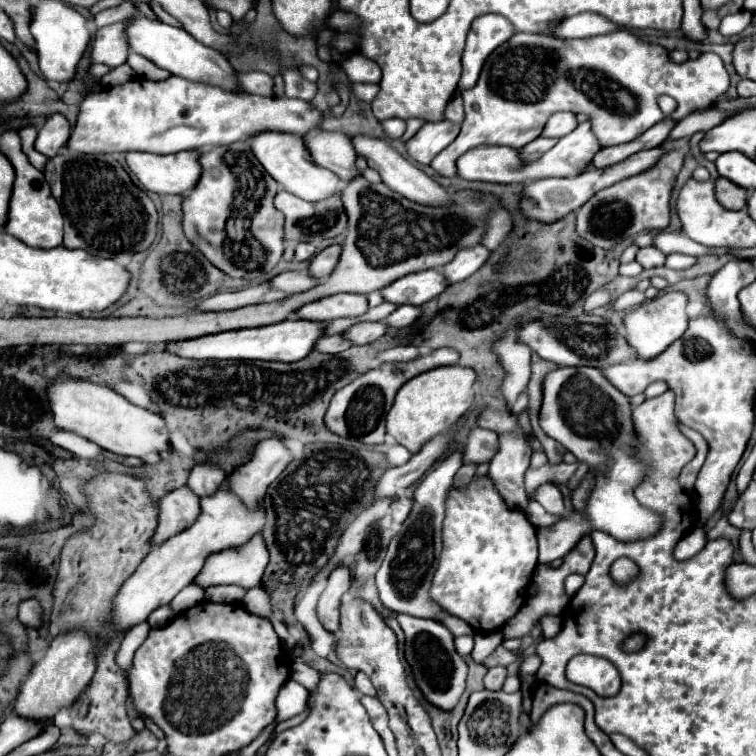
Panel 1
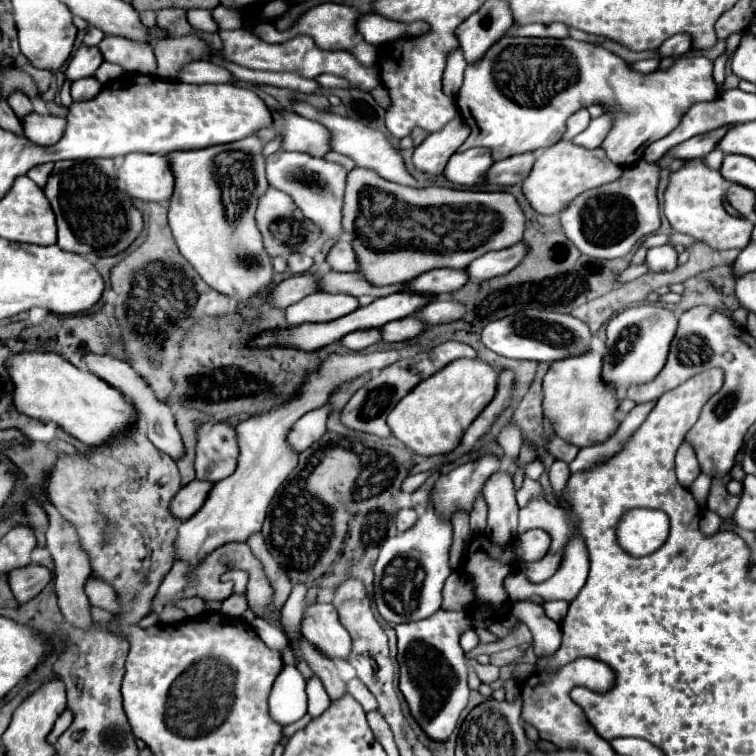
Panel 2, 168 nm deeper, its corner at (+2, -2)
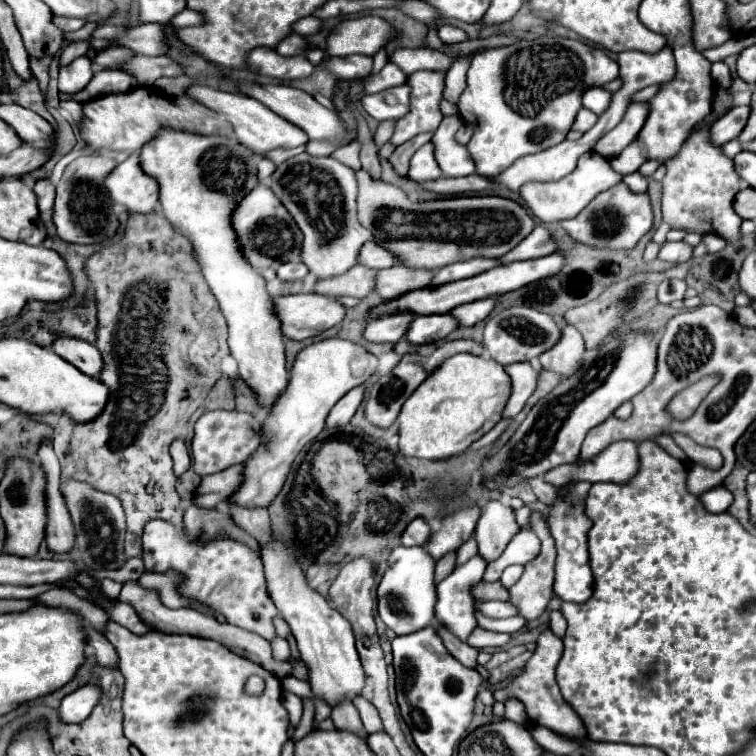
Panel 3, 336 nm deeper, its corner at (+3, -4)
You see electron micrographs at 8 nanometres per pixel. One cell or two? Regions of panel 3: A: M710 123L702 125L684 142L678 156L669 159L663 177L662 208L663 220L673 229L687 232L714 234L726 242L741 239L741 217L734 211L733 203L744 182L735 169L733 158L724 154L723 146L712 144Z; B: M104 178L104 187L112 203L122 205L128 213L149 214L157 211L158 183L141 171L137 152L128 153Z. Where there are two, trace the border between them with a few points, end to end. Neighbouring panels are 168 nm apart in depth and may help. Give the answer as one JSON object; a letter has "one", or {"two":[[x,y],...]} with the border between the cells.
{"A":"one","B":"one"}

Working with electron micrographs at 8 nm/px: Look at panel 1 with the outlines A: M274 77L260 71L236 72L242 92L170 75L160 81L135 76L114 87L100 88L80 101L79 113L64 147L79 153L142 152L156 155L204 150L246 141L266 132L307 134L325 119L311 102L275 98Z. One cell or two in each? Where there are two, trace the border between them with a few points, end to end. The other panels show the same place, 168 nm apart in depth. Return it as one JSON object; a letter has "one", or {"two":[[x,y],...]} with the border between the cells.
{"A":{"two":[[242,90],[258,94],[273,97]]}}

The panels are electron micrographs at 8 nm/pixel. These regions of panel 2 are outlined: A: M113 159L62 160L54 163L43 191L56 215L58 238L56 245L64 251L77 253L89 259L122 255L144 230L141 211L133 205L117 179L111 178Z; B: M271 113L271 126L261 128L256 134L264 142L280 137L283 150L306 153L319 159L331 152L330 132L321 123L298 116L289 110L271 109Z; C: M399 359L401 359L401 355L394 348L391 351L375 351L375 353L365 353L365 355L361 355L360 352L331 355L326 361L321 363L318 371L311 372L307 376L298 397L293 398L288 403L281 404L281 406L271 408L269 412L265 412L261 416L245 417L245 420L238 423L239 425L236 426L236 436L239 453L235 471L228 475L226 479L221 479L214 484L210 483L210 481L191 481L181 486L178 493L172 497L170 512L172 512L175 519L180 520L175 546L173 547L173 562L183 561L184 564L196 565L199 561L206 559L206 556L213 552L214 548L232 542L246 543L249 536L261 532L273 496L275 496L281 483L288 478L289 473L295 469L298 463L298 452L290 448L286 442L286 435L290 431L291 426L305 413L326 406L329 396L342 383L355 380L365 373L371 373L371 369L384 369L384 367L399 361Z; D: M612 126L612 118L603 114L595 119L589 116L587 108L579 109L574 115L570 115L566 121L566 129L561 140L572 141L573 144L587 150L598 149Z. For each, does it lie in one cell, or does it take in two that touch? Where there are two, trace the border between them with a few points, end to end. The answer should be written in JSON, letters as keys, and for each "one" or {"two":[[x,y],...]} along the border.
{"A":"one","B":"one","C":{"two":[[213,484],[208,490],[206,499],[201,506],[191,516],[180,522]]},"D":{"two":[[592,118],[586,127],[572,140]]}}

